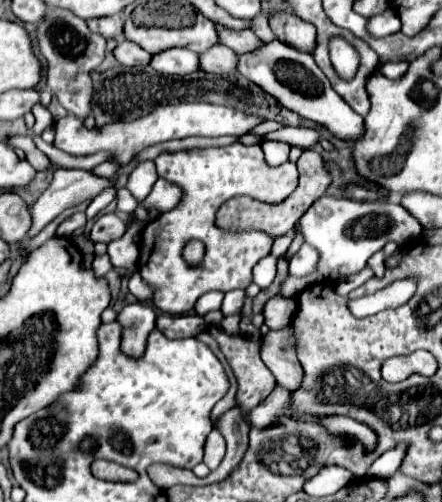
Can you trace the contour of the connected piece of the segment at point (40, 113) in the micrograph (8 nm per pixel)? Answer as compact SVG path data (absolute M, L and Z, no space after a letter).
M36 103L36 107L32 107L32 113L34 113L34 117L36 117L36 123L34 123L32 131L34 131L36 135L40 135L40 133L50 125L52 115L50 115L50 111L48 111L42 103Z

